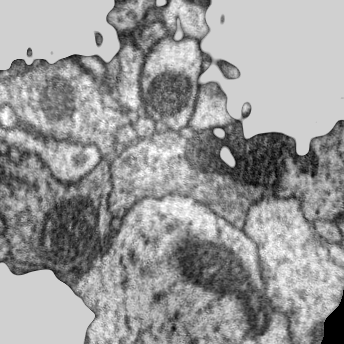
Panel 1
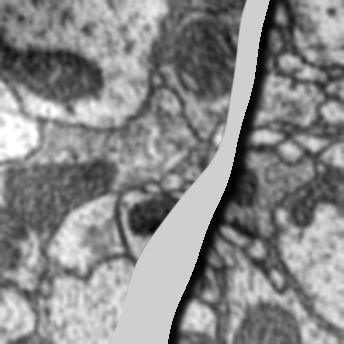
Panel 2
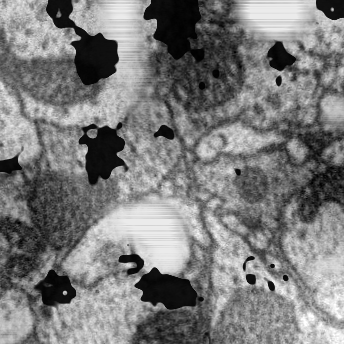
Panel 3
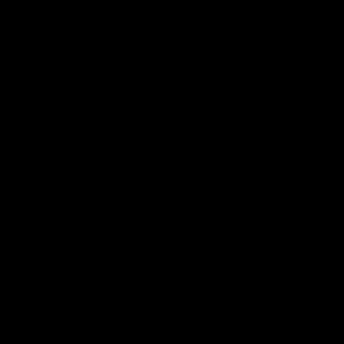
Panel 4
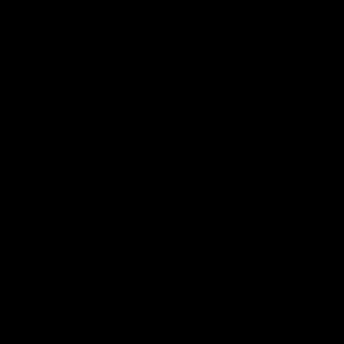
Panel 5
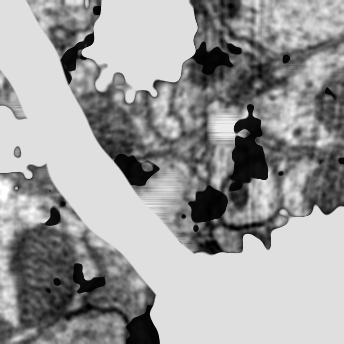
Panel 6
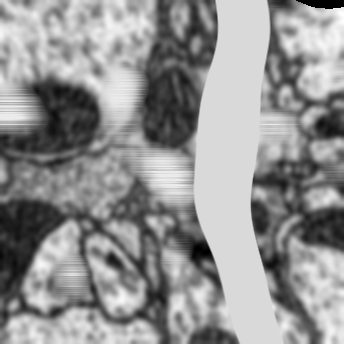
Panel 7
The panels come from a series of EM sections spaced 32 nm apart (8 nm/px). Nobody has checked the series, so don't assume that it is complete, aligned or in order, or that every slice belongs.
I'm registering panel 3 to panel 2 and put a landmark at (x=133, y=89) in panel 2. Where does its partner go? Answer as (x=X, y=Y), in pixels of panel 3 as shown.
(x=126, y=93)

